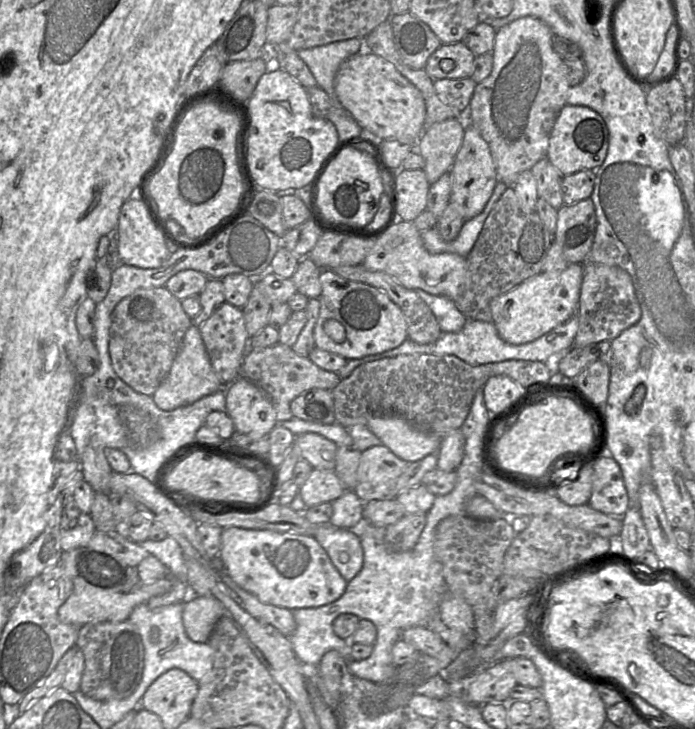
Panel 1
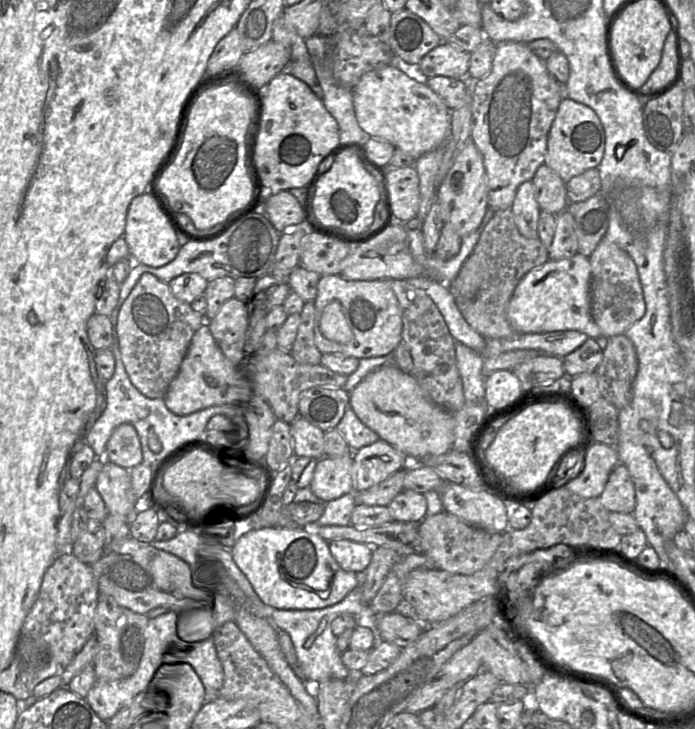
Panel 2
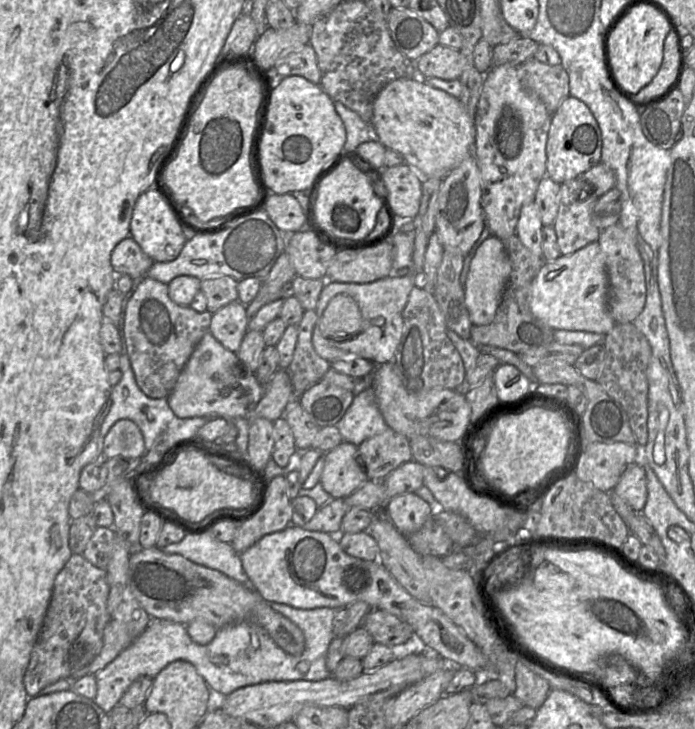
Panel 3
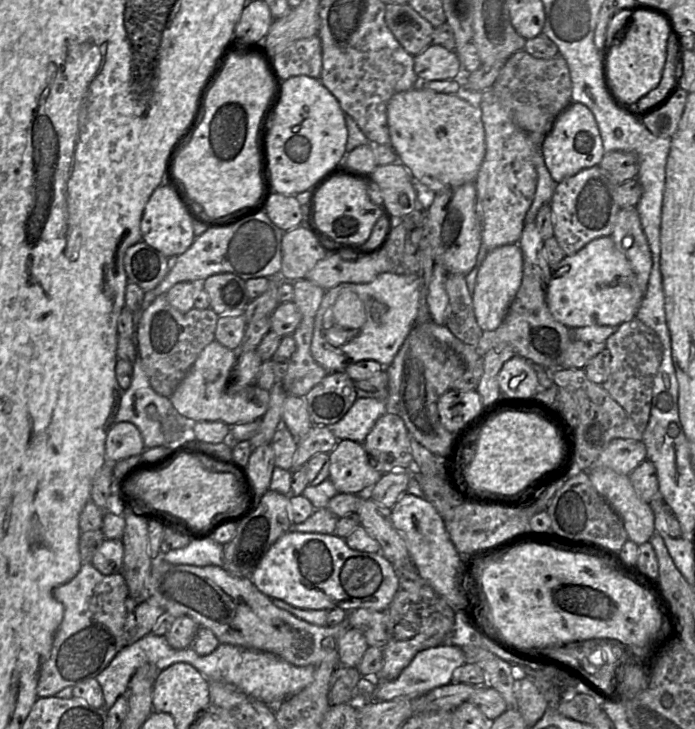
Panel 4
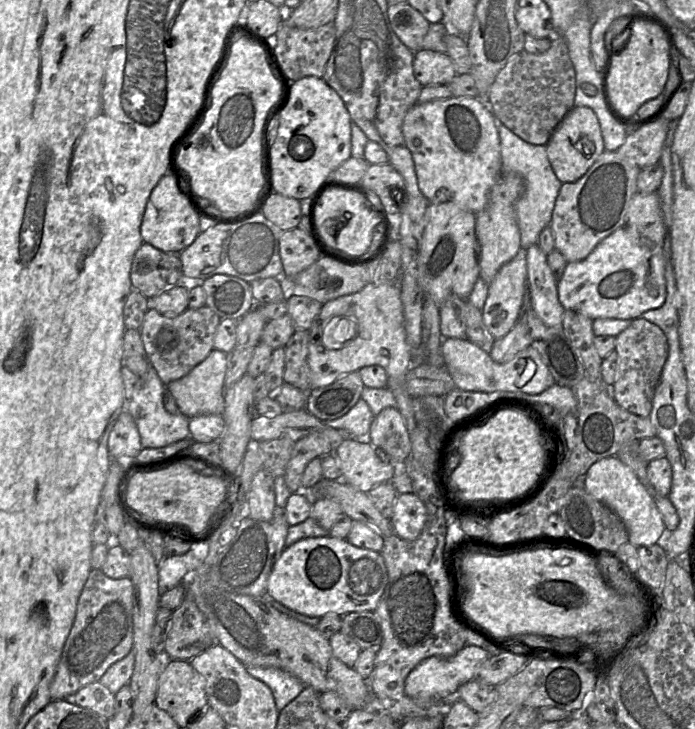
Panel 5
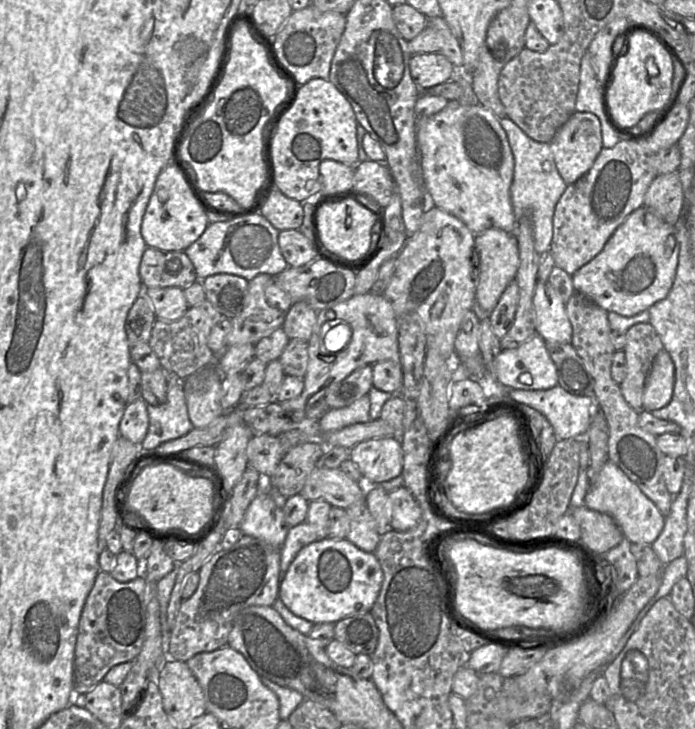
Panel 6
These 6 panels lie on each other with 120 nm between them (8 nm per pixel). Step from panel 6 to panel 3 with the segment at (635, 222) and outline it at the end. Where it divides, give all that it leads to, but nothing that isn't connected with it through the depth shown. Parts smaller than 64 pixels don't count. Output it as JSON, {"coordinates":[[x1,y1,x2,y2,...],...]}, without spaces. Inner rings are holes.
{"coordinates":[[598,241,545,262,531,285,530,310,553,330,607,334,616,324,606,306,608,275]]}

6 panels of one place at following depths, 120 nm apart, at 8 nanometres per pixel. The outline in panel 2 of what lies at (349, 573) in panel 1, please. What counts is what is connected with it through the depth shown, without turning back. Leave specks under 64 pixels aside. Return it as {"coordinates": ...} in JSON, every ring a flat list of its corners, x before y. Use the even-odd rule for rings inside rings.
{"coordinates":[[345,539,330,541,329,549,343,570,357,574,365,571,373,554,372,546]]}

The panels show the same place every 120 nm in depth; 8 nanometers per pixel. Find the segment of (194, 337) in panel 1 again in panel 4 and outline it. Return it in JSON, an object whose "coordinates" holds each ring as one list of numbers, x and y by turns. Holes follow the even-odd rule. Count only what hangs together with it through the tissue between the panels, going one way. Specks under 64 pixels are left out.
{"coordinates":[[214,340,199,354,196,361,169,397,182,416,195,422,220,421,230,427,238,423,260,420,269,405,269,391,250,385,237,393,229,392,229,381,237,362,237,353]]}

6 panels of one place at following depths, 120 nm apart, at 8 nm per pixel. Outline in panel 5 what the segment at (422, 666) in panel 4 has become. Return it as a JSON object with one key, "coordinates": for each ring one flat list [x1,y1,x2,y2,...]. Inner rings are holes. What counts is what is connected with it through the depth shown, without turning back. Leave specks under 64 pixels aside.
{"coordinates":[[465,645,454,656,449,658,428,657,408,674,405,680,405,693,412,698,430,697,449,700,456,696,457,690,461,685,476,678,479,666,490,656,492,655,480,647]]}

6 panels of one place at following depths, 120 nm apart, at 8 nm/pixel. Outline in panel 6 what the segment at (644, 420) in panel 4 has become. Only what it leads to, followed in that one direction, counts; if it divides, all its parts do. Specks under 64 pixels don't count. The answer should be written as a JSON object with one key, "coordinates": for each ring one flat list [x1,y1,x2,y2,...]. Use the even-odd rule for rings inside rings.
{"coordinates":[[637,323,626,332,623,349,626,376,620,389,626,402,635,410,644,410,643,393,647,375,655,356,664,349,656,329,650,323]]}

